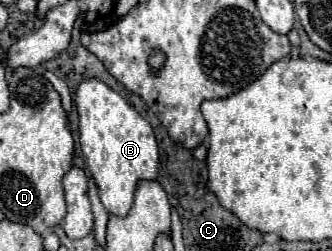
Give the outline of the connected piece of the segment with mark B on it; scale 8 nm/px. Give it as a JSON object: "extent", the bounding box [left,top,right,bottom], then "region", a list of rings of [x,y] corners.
{"extent":[75,81,159,217],"region":[[[83,81],[75,93],[79,111],[79,143],[87,167],[99,187],[99,199],[107,213],[125,217],[133,205],[133,193],[139,181],[153,181],[159,171],[159,149],[151,125],[103,81]]]}

